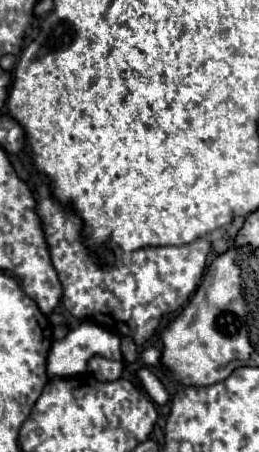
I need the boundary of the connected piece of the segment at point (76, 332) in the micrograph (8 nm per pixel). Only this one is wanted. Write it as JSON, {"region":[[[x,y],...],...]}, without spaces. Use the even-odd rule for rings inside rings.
{"region":[[[84,321],[80,327],[70,329],[64,339],[52,345],[48,353],[48,375],[72,377],[84,373],[88,361],[96,355],[122,361],[120,337],[96,323]]]}

